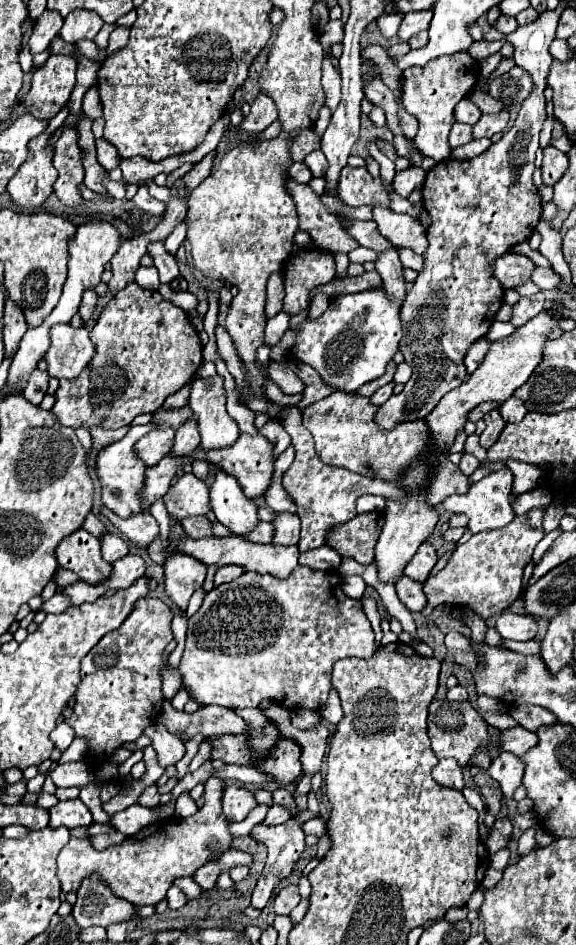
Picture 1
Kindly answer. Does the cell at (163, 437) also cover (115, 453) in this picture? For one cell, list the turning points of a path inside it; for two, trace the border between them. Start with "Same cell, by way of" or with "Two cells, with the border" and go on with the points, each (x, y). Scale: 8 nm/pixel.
Two cells, with the border (146, 467), (137, 455), (136, 444), (149, 431), (161, 427)

